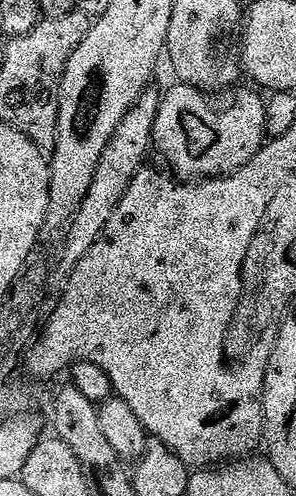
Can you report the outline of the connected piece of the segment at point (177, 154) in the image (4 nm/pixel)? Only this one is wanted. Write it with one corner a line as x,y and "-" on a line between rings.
175,83
168,93
162,94
159,102
154,144
158,152
160,149
167,156
172,169
170,172
180,173
175,175
183,179
206,179
234,173
241,166
248,165
268,140
267,102
262,96
259,98
255,93
243,93
228,109
223,109
220,113
207,100
209,97
204,90
195,89
192,85

